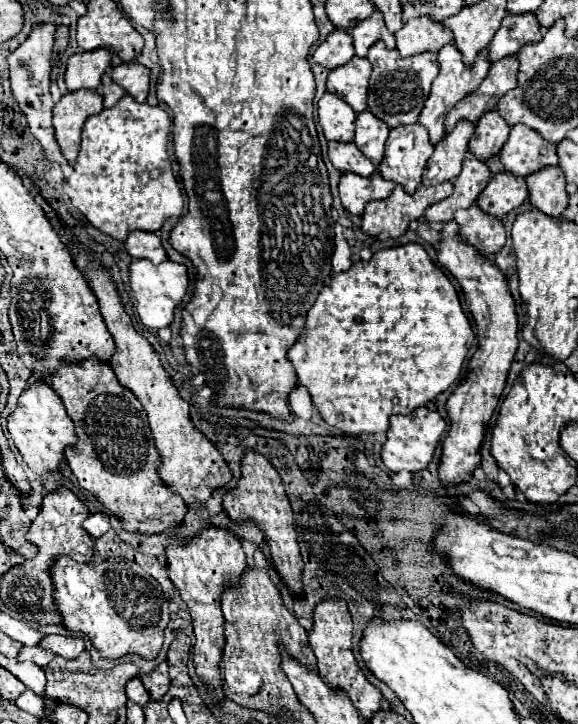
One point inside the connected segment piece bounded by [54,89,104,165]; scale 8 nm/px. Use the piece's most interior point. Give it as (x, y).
(70, 113)

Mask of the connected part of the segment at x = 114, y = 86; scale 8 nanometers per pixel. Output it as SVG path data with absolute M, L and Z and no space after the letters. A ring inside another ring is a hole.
M104 75L104 77L102 77L100 93L102 93L102 97L104 97L104 107L112 107L118 99L122 99L122 97L126 95L126 91L124 91L118 83L114 83L114 81L110 79L110 75Z

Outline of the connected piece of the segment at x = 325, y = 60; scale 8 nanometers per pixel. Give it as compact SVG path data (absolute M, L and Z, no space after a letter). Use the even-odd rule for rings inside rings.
M334 29L324 43L320 43L312 55L316 63L320 63L326 69L334 69L340 65L346 65L354 55L352 49L352 37L344 29Z

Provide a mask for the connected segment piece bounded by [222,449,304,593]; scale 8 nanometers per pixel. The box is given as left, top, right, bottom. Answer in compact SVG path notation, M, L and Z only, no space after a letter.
M248 449L242 457L242 477L238 479L236 489L226 489L224 501L222 501L224 511L228 513L230 519L234 521L254 521L260 529L266 533L266 541L272 551L272 559L276 565L276 571L280 573L282 581L288 585L292 593L300 593L300 573L302 573L302 557L298 549L298 539L296 539L296 529L292 521L292 507L290 501L284 493L282 479L274 465L260 453Z

